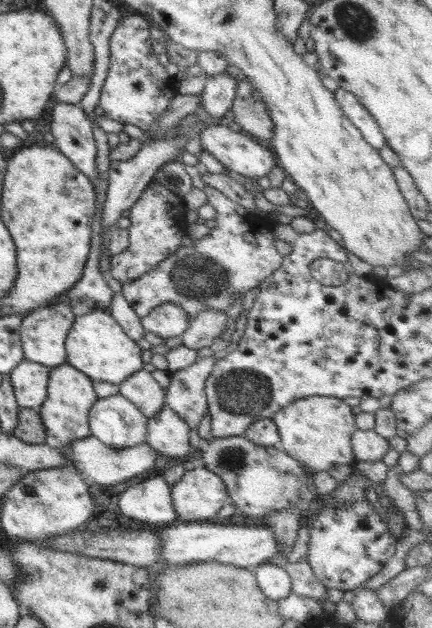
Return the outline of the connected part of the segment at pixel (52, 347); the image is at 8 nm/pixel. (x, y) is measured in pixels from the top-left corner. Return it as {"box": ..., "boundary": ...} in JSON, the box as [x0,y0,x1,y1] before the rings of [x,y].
{"box":[21,303,75,368],"boundary":[[[52,303],[48,306],[34,308],[24,316],[21,323],[21,340],[26,360],[55,368],[65,363],[67,353],[65,341],[69,329],[74,323],[75,315],[69,305]]]}

